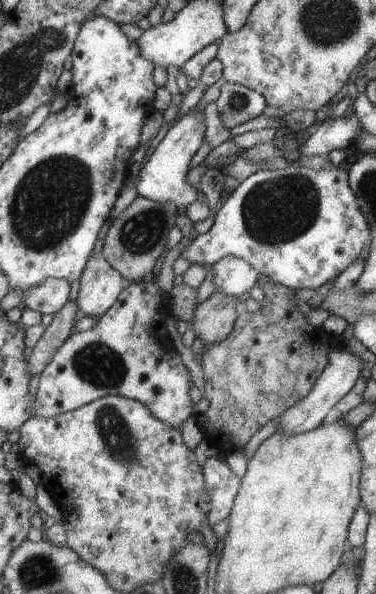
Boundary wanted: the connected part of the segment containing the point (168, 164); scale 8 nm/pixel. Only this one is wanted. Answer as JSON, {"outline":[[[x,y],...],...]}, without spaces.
{"outline":[[[204,107],[191,108],[186,114],[177,119],[167,130],[164,137],[156,144],[148,160],[139,170],[138,184],[136,184],[136,194],[148,200],[159,203],[174,202],[177,206],[187,207],[192,202],[200,200],[206,204],[206,198],[197,188],[190,186],[186,182],[186,174],[190,168],[190,160],[200,148],[204,136]]]}

